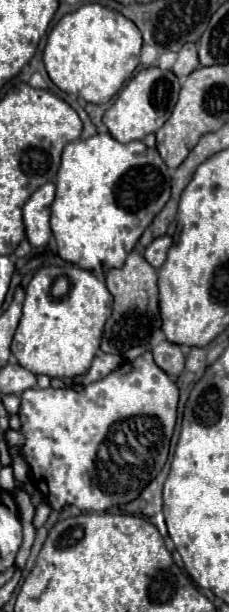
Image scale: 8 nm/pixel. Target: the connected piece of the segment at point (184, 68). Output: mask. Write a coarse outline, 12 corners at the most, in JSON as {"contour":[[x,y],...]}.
{"contour":[[194,43],[180,49],[172,71],[186,77],[200,67]]}

